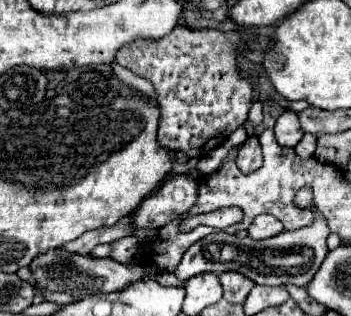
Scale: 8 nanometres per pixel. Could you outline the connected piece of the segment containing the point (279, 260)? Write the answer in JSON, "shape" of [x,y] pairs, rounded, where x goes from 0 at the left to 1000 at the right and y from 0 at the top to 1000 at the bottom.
{"shape":[[[900,674],[900,693],[889,712],[843,725],[843,731],[803,731],[798,744],[775,756],[729,763],[718,750],[672,750],[650,737],[604,737],[570,763],[558,763],[519,813],[519,832],[501,851],[501,877],[519,889],[536,889],[547,870],[570,870],[587,858],[604,864],[638,864],[638,858],[678,858],[701,877],[712,877],[729,902],[849,902],[872,908],[889,870],[912,851],[934,782],[929,756],[940,744],[934,706],[917,680]]]}

